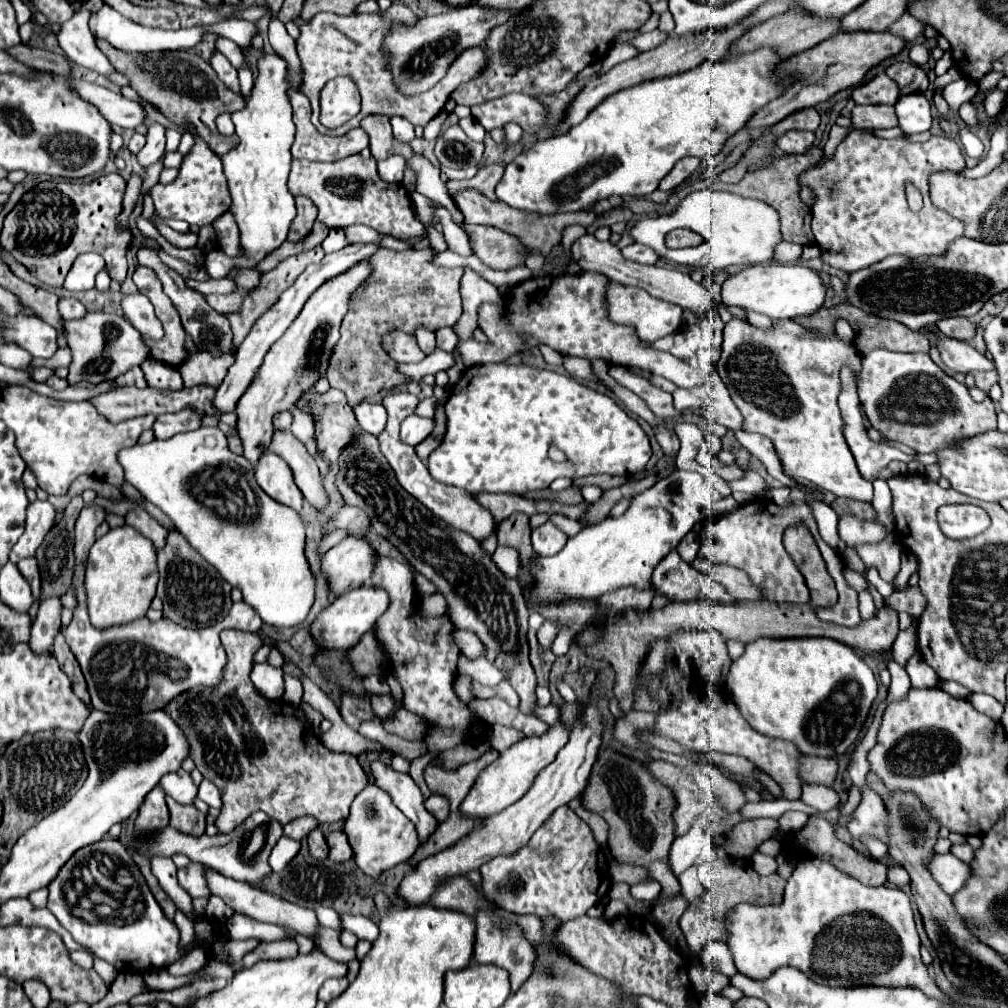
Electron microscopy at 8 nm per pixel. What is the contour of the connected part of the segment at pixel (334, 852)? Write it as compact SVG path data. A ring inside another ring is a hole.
M329 832L327 844L329 844L329 860L333 862L347 862L353 856L353 850L343 832Z

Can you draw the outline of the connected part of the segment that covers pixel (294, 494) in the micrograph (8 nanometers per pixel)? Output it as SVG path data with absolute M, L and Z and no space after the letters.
M263 450L261 458L255 464L255 480L273 500L301 512L303 494L297 488L293 472L283 458L273 454L271 450Z

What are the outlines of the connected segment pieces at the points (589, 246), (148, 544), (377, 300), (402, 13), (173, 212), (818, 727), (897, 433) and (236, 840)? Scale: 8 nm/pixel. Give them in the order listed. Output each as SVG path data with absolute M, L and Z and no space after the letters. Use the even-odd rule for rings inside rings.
M585 234L581 238L577 238L573 244L571 244L571 252L573 252L573 258L575 262L583 268L583 270L595 270L595 272L601 272L605 276L609 276L613 282L619 282L619 284L627 284L627 286L635 286L635 288L645 288L651 296L655 298L663 298L663 300L669 300L669 302L675 302L683 308L689 308L693 312L697 312L701 318L705 316L705 312L711 308L711 298L709 298L709 292L693 282L687 274L681 274L677 270L667 270L667 268L659 268L659 266L643 266L643 264L633 264L629 260L625 260L619 252L619 248L611 242L599 242L593 234Z
M131 526L111 528L89 552L85 586L89 596L89 616L95 628L109 628L143 618L151 606L157 586L157 552L153 542Z
M381 248L375 256L371 256L371 280L365 282L349 302L349 312L343 318L341 326L341 340L329 360L327 372L331 388L345 392L351 406L377 394L383 388L383 382L375 370L377 328L403 328L401 322L413 322L415 326L437 330L443 326L451 326L451 322L457 322L461 318L463 310L459 280L463 276L463 268L435 266L435 254L437 252L433 248L409 248L403 252Z
M393 2L385 12L381 14L353 14L353 16L339 16L339 14L331 14L331 12L321 12L317 16L313 16L309 20L307 26L301 26L301 36L297 40L297 54L301 58L301 66L303 66L303 84L301 84L301 92L311 100L313 106L313 116L311 122L315 124L315 128L321 134L329 134L329 136L341 136L353 128L359 126L361 118L369 116L369 114L387 114L387 116L401 116L405 120L409 120L413 126L427 126L429 120L433 120L445 106L445 102L449 100L451 92L455 88L459 88L461 84L477 78L481 74L481 70L485 68L487 56L485 56L485 46L477 46L477 48L467 48L463 50L453 64L447 68L447 74L427 92L423 94L403 94L399 92L399 88L393 82L393 74L389 72L389 64L387 64L387 56L383 52L383 38L393 30L395 24L405 24L405 26L413 26L419 18L405 6L399 2ZM335 76L353 76L355 84L359 86L361 92L361 112L349 120L347 124L343 124L341 128L325 128L319 122L319 96L323 86L335 78Z
M187 124L187 132L193 134L195 144L189 150L189 154L183 158L183 164L179 168L179 176L171 184L155 184L149 192L155 202L155 210L163 218L175 218L185 220L189 226L205 226L213 224L221 214L225 214L231 206L231 196L227 188L227 180L223 174L221 158L207 146L205 140L201 140L195 134L193 124Z
M831 638L753 640L741 658L731 664L727 692L741 716L761 734L793 742L801 754L831 758L845 754L861 734L863 722L877 696L877 680L863 658L849 646Z
M883 348L869 352L867 356L863 356L863 370L861 370L861 382L857 384L857 392L871 426L879 430L883 438L905 444L915 452L939 452L943 448L949 448L957 440L973 438L997 428L997 414L991 398L985 398L981 404L973 402L967 386L947 376L929 358L929 354L923 354L923 352L899 354Z
M253 812L243 824L239 824L233 832L229 834L215 834L215 836L191 836L191 834L183 834L177 832L175 828L165 828L165 832L161 832L161 836L157 836L157 848L153 848L153 852L149 852L149 856L173 856L173 854L185 854L189 856L193 862L199 862L203 866L209 866L229 878L247 882L255 888L261 888L259 882L269 876L273 870L267 862L271 848L277 844L277 840L283 836L283 826L277 824L277 820L269 818L265 812Z

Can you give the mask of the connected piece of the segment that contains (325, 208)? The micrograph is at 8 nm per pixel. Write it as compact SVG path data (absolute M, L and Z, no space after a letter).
M355 154L333 164L293 160L289 174L289 192L293 196L309 196L319 208L317 220L321 220L329 228L365 224L381 234L391 234L395 238L417 236L417 232L423 232L423 224L413 212L409 192L403 184L389 184L381 180L375 158L363 158L361 154Z

